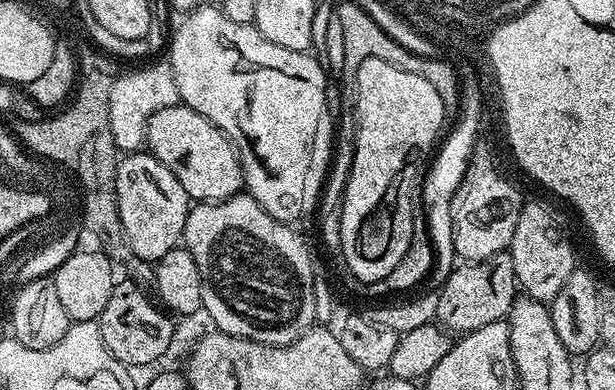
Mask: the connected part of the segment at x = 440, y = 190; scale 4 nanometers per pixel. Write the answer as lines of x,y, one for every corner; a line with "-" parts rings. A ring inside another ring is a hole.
475,101
463,102
460,105
461,118
455,130
450,134
447,142
438,147
434,158
430,161
426,169
424,178
419,190
419,198
423,200
422,209
428,220
429,238
433,242
434,263
430,274
430,283
439,288
446,282
447,276
453,271
457,257
454,252
454,229
451,223
451,200
454,198
455,188
465,175
466,168
469,166
469,158
472,154
474,139
474,121
477,120
478,105

